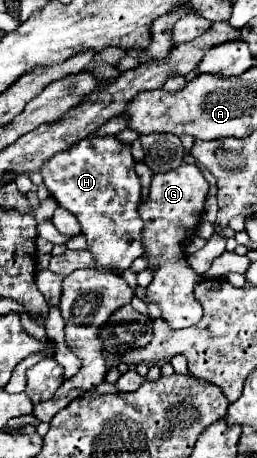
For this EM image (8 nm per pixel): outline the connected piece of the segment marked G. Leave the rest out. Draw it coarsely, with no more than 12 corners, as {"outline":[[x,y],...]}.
{"outline":[[195,164],[155,174],[139,206],[147,300],[171,328],[201,320],[181,244],[209,184]]}

